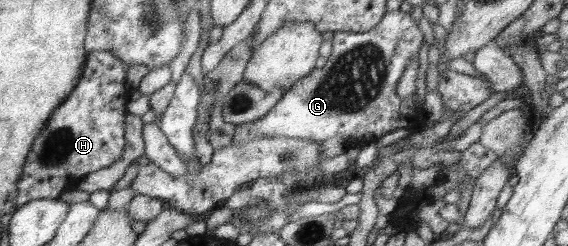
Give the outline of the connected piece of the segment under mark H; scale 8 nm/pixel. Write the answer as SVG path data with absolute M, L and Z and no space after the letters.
M90 51L88 53L88 59L85 61L84 71L81 73L81 79L78 80L77 87L73 89L73 92L65 99L66 105L62 105L62 109L58 109L58 113L53 113L54 117L50 116L50 125L46 124L42 130L42 137L38 137L38 141L34 141L33 148L30 149L29 155L26 156L24 172L21 174L20 184L17 191L17 207L33 201L34 199L58 199L58 193L62 193L70 183L76 183L78 179L76 177L84 177L88 173L94 173L94 171L100 171L100 169L106 169L106 167L114 166L116 161L120 159L122 153L124 153L124 147L126 147L125 137L125 115L126 113L126 71L128 71L128 64L122 61L117 54L111 51Z

